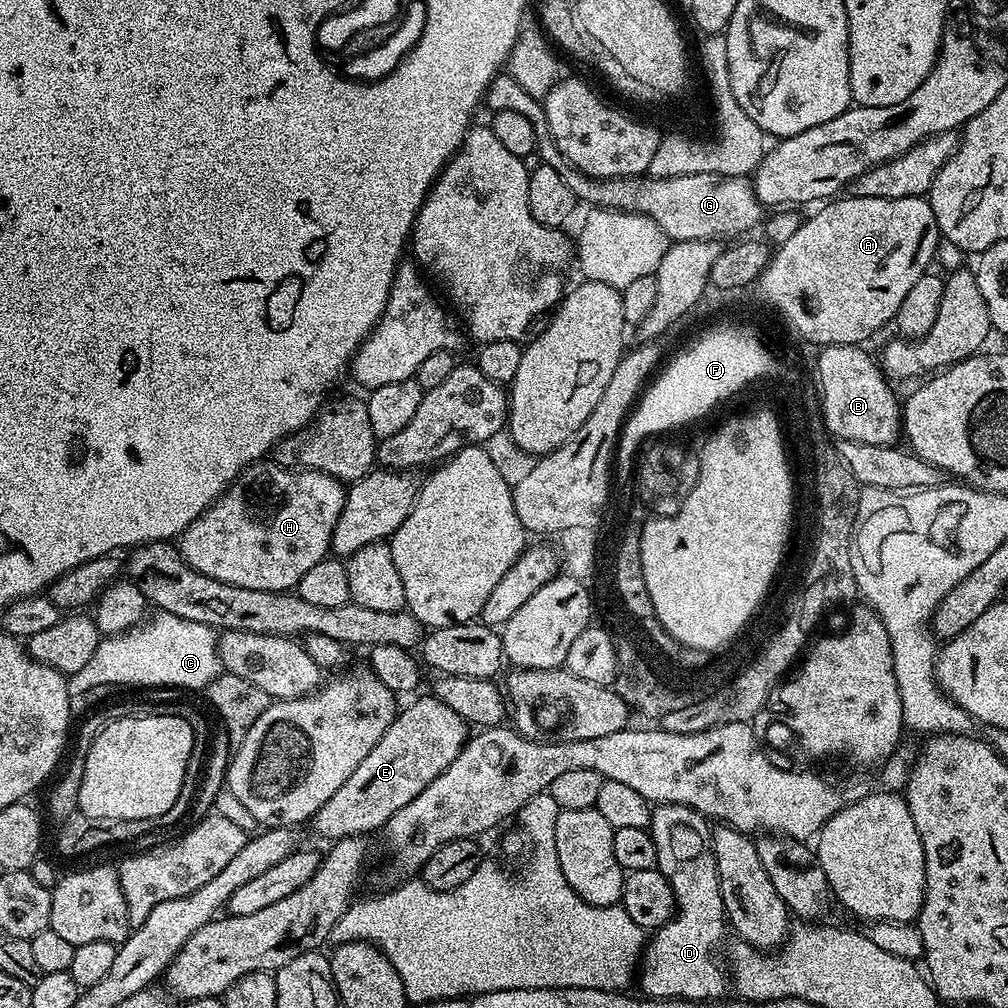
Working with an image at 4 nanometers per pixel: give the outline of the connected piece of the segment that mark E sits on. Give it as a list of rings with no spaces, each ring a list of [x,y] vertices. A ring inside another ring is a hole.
[[[427,694],[421,700],[414,701],[405,712],[403,709],[397,715],[394,723],[386,730],[386,734],[382,734],[378,746],[374,746],[374,750],[370,750],[370,754],[362,758],[354,774],[351,774],[350,778],[335,791],[334,796],[318,809],[310,820],[311,826],[316,827],[317,834],[325,836],[328,842],[340,841],[348,837],[363,837],[366,832],[372,832],[375,828],[376,831],[383,829],[392,815],[398,813],[398,810],[408,802],[413,802],[414,798],[417,798],[418,794],[434,781],[434,778],[438,778],[458,758],[469,737],[468,721],[463,720],[454,710],[450,710],[450,706],[446,706],[437,696]]]

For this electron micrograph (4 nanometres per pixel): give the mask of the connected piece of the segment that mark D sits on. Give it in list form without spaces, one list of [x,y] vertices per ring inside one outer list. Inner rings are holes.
[[[657,803],[652,810],[650,833],[657,850],[657,869],[671,883],[677,912],[653,933],[645,947],[638,978],[643,995],[651,999],[721,999],[730,978],[718,954],[724,928],[725,908],[720,894],[709,821],[690,805]]]

